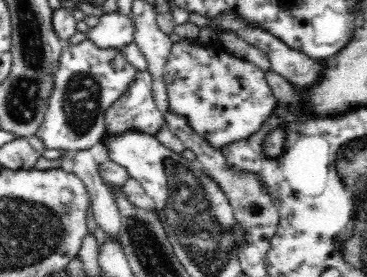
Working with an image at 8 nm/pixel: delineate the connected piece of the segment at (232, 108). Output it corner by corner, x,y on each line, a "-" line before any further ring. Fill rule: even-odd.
190,42
173,43
163,77
168,92
170,113
186,118
190,129
217,150
258,133
258,130
262,130
262,124
266,124
266,120
272,116
278,105
265,79
265,72
254,63
224,50
217,43
206,45

